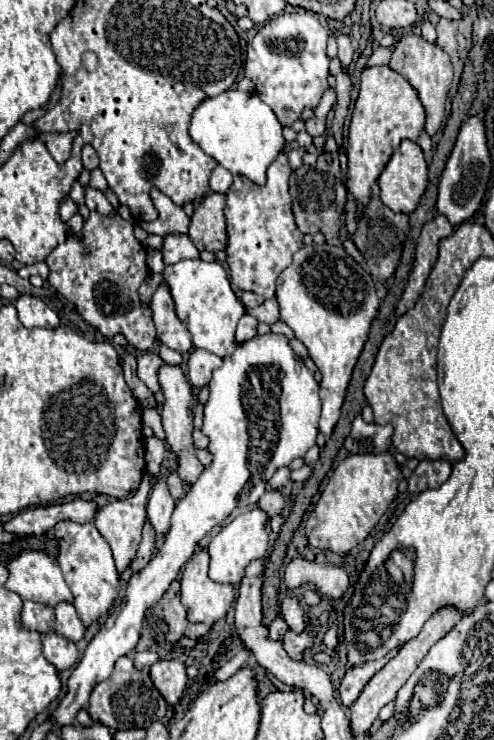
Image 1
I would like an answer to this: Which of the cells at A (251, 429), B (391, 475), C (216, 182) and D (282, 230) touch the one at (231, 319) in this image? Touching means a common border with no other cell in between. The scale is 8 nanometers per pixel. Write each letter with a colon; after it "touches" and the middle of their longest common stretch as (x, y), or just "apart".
A: touches (231, 352)
B: apart
C: apart
D: touches (229, 279)

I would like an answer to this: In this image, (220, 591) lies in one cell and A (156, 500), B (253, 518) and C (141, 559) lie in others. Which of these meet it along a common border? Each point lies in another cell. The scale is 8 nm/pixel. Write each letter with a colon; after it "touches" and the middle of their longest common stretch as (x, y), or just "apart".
A: apart
B: touches (209, 574)
C: apart

